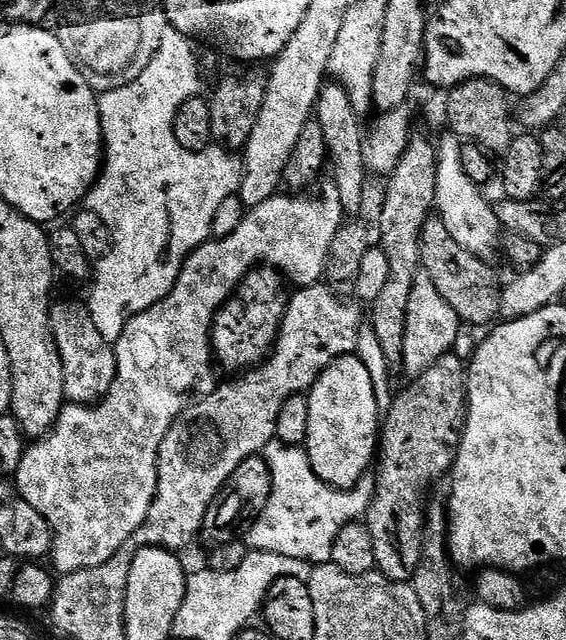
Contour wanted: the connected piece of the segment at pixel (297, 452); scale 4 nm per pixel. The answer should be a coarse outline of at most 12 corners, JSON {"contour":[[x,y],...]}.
{"contour":[[264,446],[266,509],[246,542],[309,565],[367,516],[371,478],[340,490],[303,446]]}

